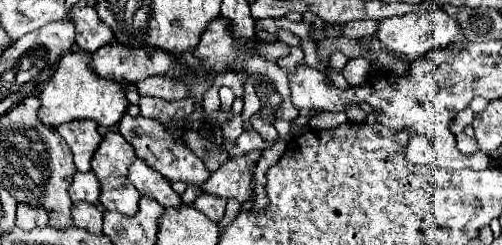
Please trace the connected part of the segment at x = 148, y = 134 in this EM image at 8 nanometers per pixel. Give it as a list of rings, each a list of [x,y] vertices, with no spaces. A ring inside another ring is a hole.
[[[124,113],[124,117],[118,123],[118,129],[120,129],[120,135],[136,149],[136,157],[146,161],[154,171],[158,171],[168,181],[184,181],[188,185],[202,185],[210,177],[210,171],[204,167],[202,159],[198,159],[184,143],[174,141],[174,137],[156,119],[146,119],[142,115],[130,117],[128,113]]]

